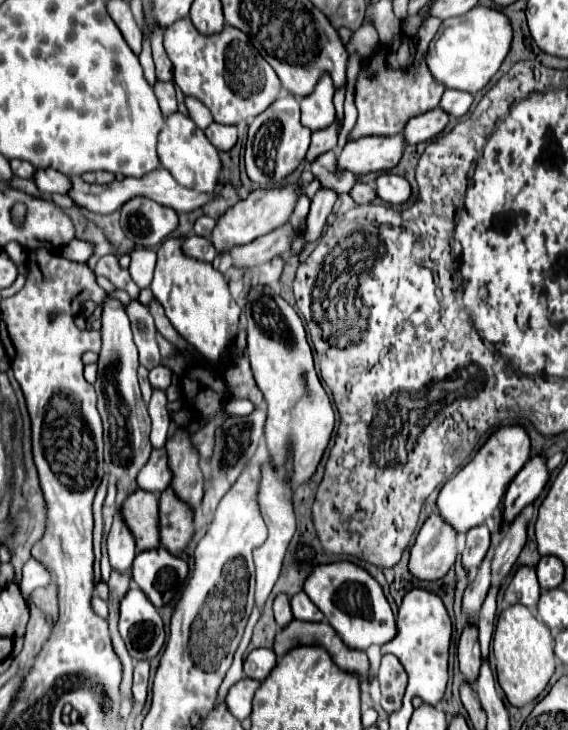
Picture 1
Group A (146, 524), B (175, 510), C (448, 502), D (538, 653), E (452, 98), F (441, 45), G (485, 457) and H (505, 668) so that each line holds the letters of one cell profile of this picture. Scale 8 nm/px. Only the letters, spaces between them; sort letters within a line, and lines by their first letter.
A
B
C G
D H
E
F

